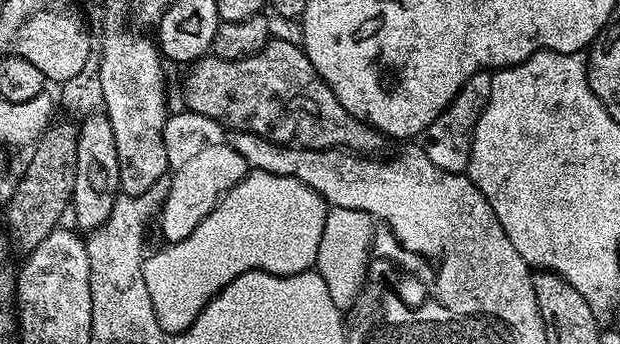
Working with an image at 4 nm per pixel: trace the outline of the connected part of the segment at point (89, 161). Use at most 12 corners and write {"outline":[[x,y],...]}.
{"outline":[[104,110],[80,121],[71,216],[105,224],[119,195],[119,154]]}

